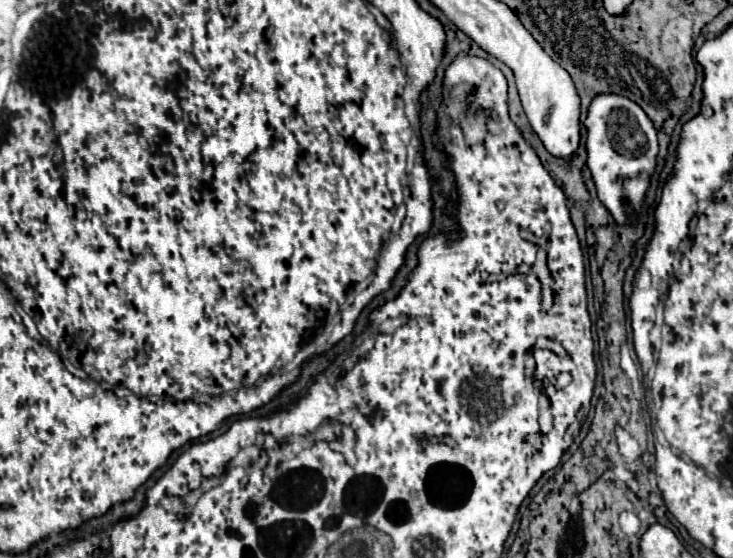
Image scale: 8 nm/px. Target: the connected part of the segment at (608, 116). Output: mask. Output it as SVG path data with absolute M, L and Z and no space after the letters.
M596 94L588 106L586 126L586 166L598 190L600 202L610 210L618 224L628 222L626 210L640 210L650 176L656 166L658 140L652 120L646 112L626 96Z

